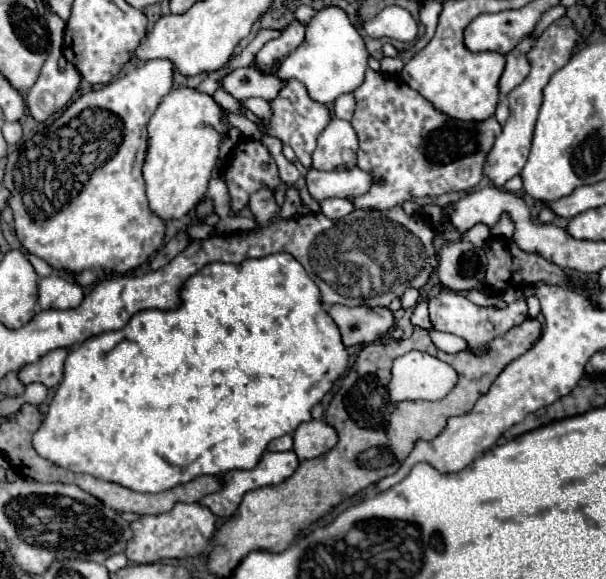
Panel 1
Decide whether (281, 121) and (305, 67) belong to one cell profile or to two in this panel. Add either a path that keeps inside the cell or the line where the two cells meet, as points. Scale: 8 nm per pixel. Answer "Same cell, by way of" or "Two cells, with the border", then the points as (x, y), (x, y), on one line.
Two cells, with the border (287, 81), (291, 79), (299, 80), (308, 89), (308, 94), (312, 100), (327, 105)

